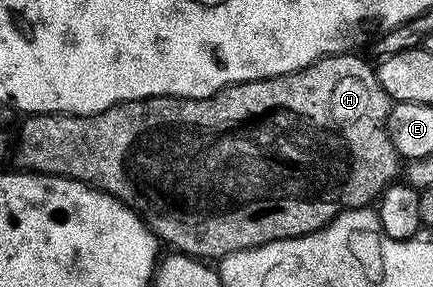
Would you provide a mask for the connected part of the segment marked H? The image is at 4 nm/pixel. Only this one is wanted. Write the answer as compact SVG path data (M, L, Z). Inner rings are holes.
M358 53L326 55L309 67L293 71L287 75L277 75L271 79L257 79L247 83L234 83L203 99L179 99L177 95L153 95L147 99L133 99L127 103L117 103L95 115L30 115L22 123L16 139L19 168L39 175L59 175L65 179L75 179L89 183L100 191L107 191L132 208L163 244L171 243L175 252L192 255L203 261L221 261L225 255L237 251L247 251L272 241L300 237L316 233L328 226L332 220L345 211L355 211L357 207L370 207L378 196L395 182L400 175L400 156L386 132L386 118L392 100L384 93L378 80L378 72L369 67Z

